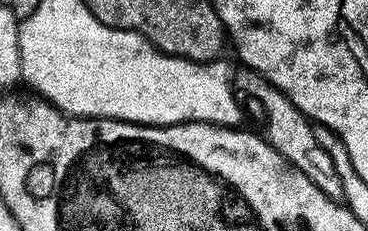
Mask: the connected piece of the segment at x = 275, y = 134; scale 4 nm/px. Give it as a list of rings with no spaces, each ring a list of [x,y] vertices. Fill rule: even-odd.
[[[252,71],[238,72],[235,85],[242,94],[245,92],[247,96],[254,97],[265,108],[263,136],[269,145],[275,147],[275,151],[279,151],[283,159],[299,167],[299,171],[303,171],[303,175],[307,175],[307,179],[311,179],[311,183],[319,187],[323,195],[327,195],[333,201],[341,201],[344,195],[342,180],[335,171],[331,156],[327,155],[327,152],[319,145],[318,130],[314,128],[308,117],[303,116],[299,107],[295,107],[295,103],[291,103],[291,99],[287,99],[287,95],[283,95],[283,91],[279,91],[270,81]]]

